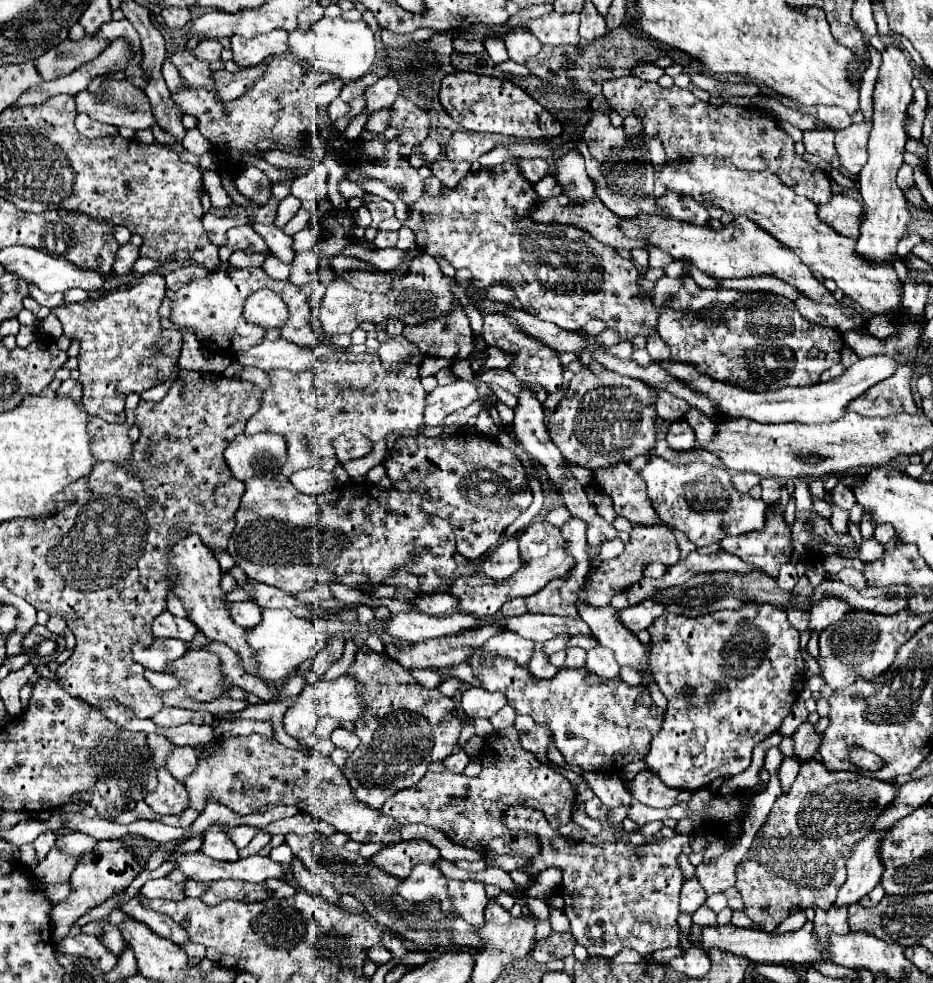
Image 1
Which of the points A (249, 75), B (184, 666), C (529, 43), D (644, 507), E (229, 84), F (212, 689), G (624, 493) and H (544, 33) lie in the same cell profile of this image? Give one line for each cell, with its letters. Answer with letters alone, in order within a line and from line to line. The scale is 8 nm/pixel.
A E
B F
C
D G
H

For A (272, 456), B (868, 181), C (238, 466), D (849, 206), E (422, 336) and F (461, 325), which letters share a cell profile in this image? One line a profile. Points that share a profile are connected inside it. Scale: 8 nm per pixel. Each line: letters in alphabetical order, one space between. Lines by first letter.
A C
B
D
E F

